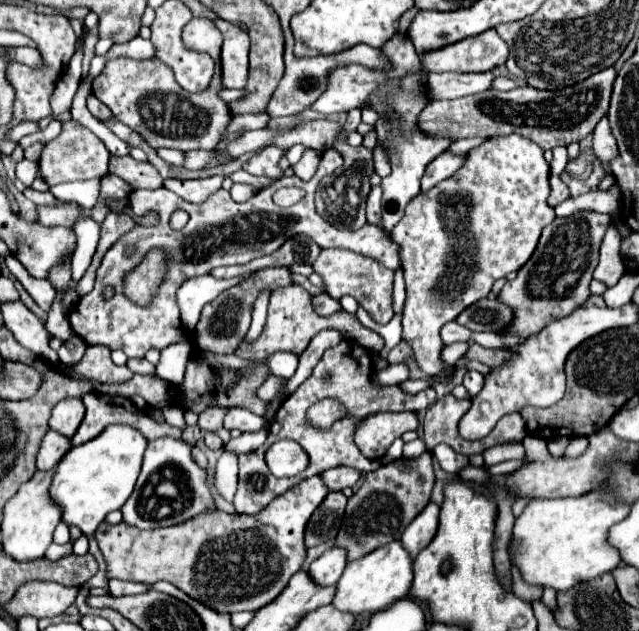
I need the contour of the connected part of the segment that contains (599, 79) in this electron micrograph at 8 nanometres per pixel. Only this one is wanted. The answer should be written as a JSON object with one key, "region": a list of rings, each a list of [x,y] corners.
{"region":[[[614,67],[604,69],[582,83],[560,91],[540,91],[530,85],[522,85],[514,91],[490,89],[482,95],[460,97],[452,101],[432,101],[420,115],[418,125],[432,135],[450,135],[452,139],[462,137],[498,137],[518,133],[542,149],[554,149],[558,145],[568,147],[570,143],[582,141],[594,131],[598,119],[608,113],[610,93],[616,79]]]}

